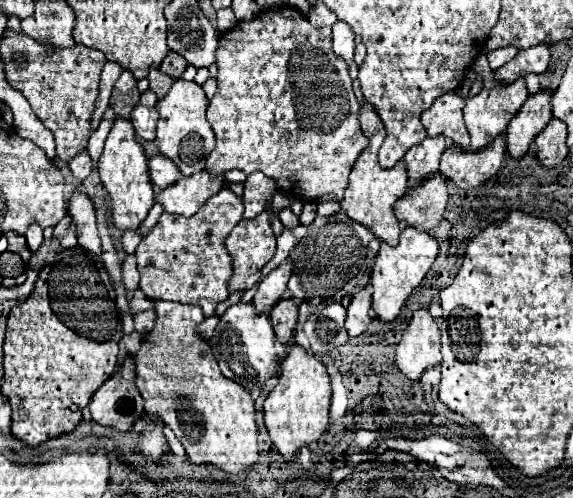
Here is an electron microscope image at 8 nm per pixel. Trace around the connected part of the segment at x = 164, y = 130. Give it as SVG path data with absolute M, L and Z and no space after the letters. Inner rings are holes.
M174 81L164 99L156 103L156 111L160 115L156 125L156 139L160 143L160 153L176 163L182 175L192 175L202 171L206 165L206 157L214 149L214 131L206 121L206 95L200 85L194 81Z

